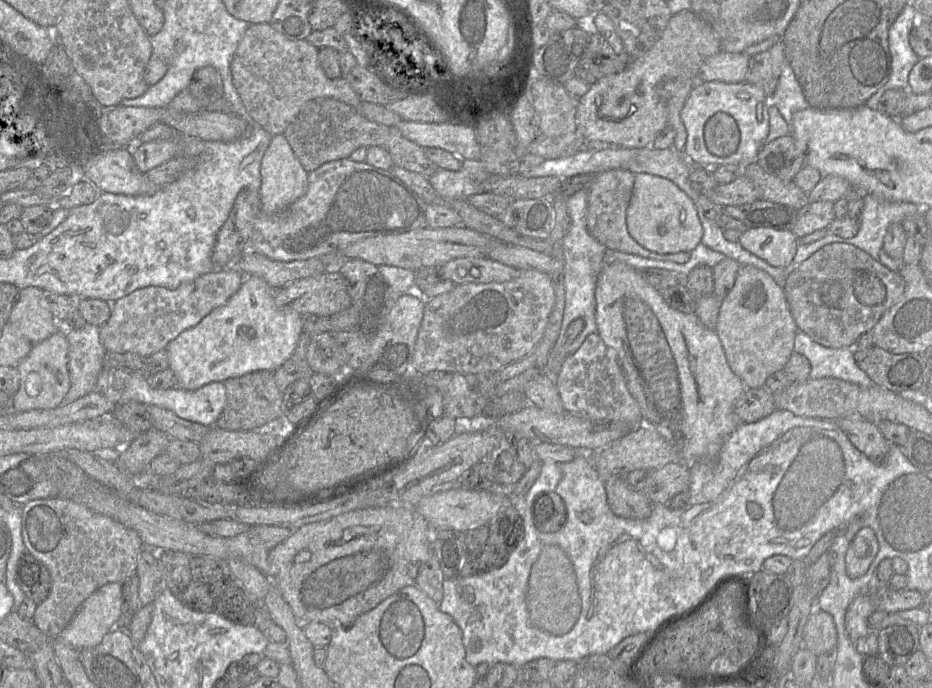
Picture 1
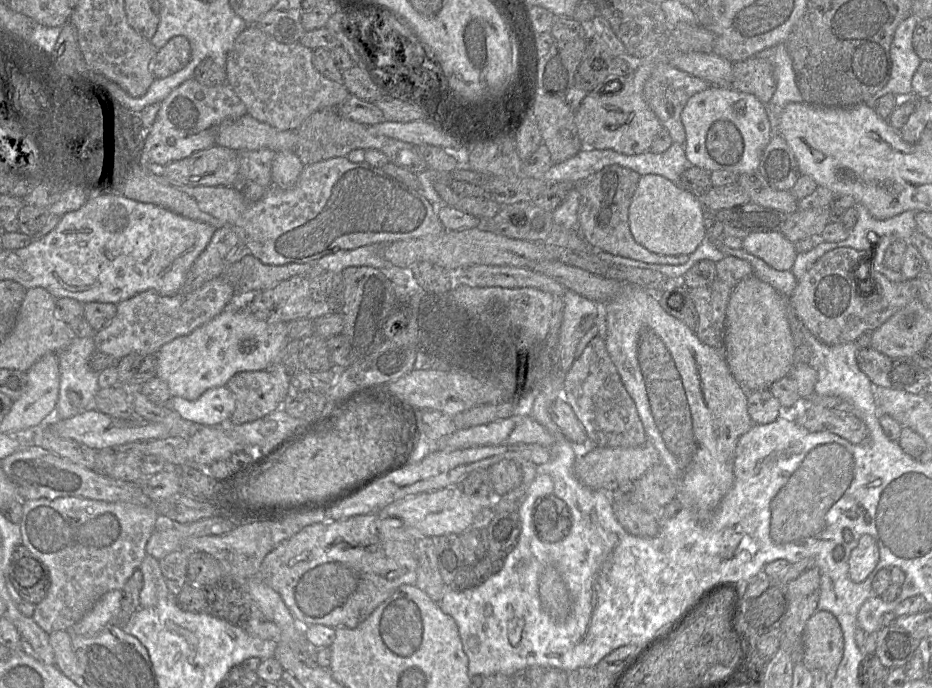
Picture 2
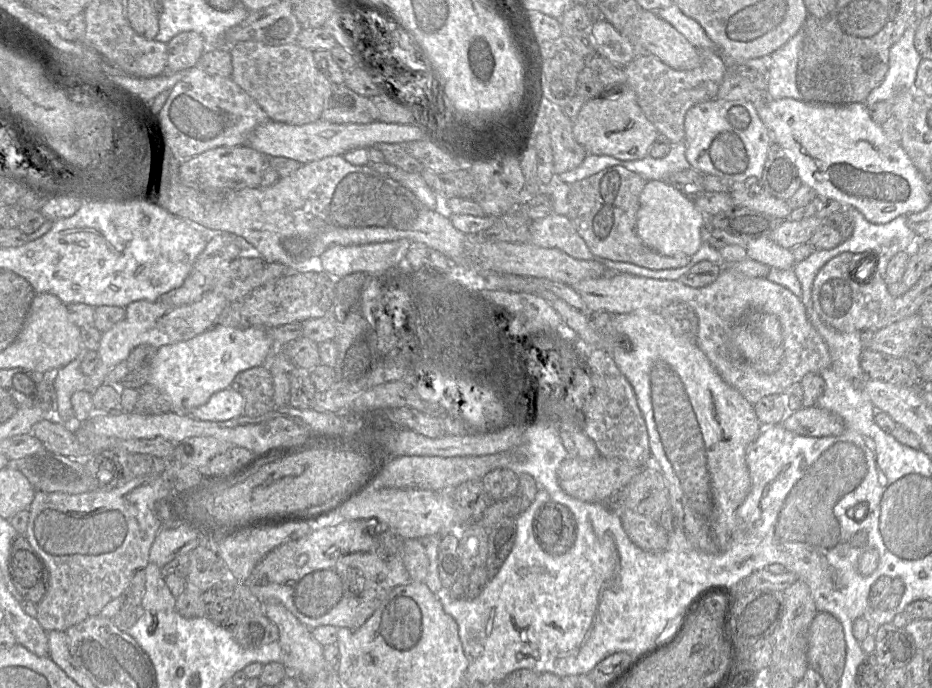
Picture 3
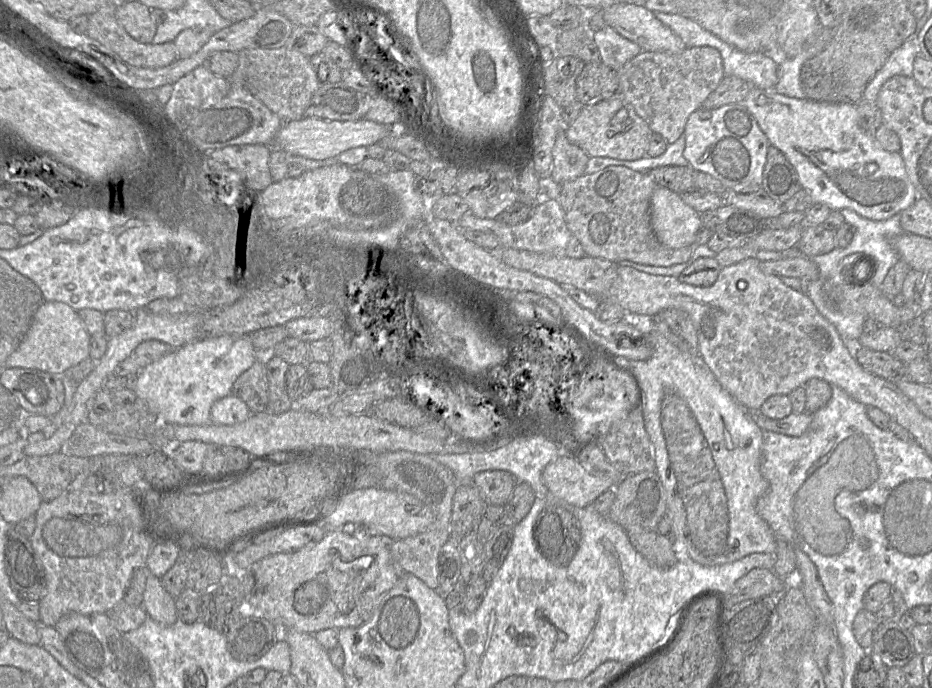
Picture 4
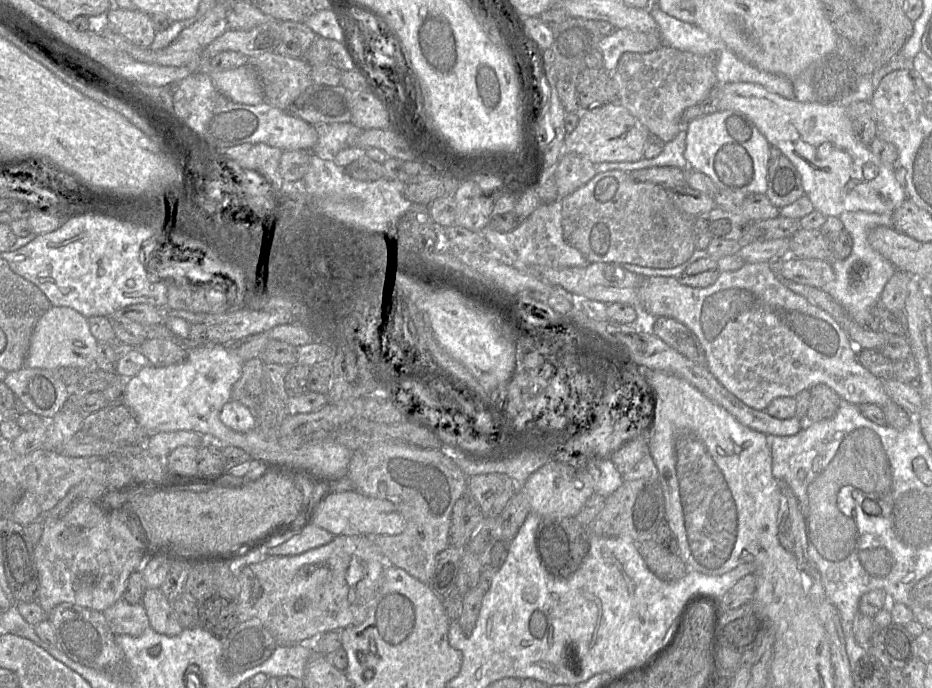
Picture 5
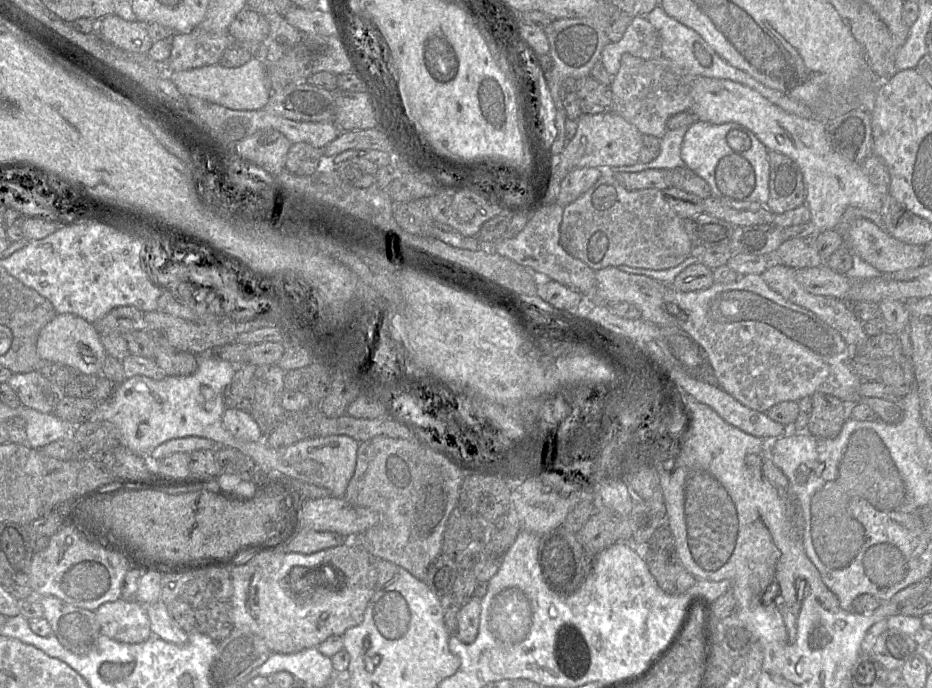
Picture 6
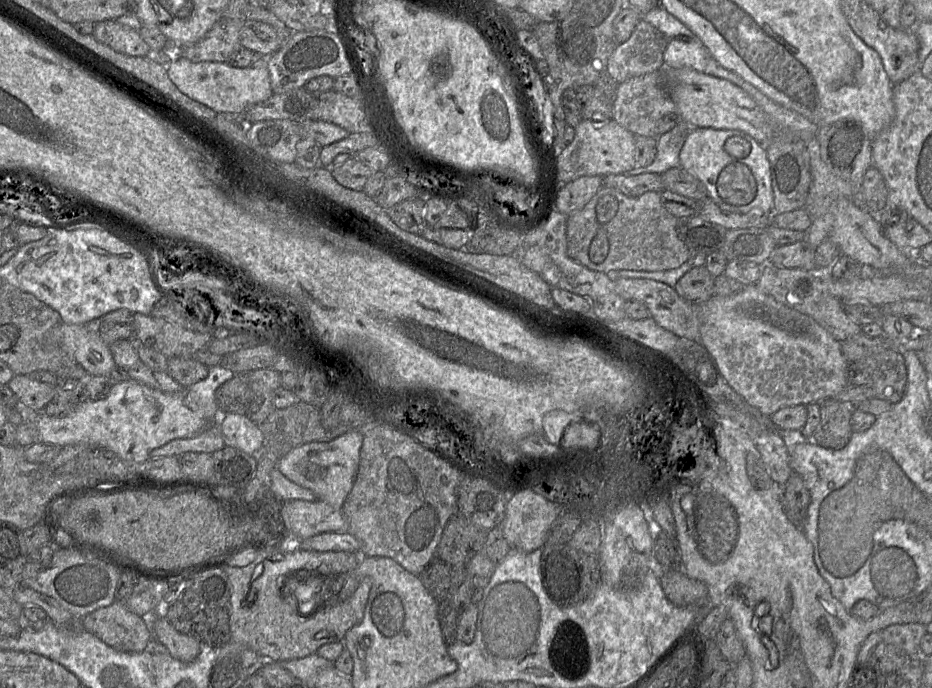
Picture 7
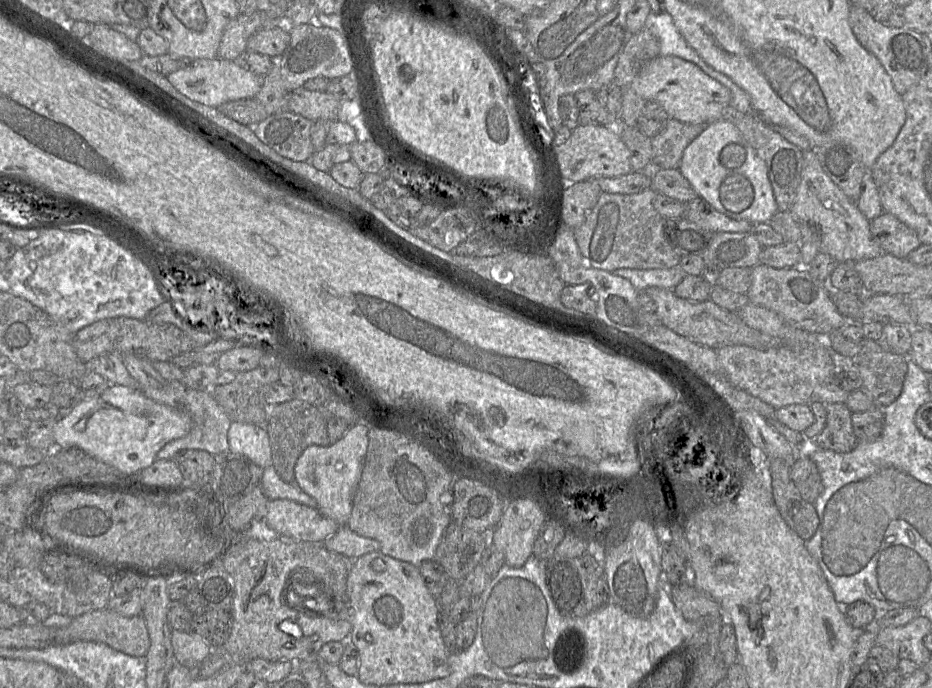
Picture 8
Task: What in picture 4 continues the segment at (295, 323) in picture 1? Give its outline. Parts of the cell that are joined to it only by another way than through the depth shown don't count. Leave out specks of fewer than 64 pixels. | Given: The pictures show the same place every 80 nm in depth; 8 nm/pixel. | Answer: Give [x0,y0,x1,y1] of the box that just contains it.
[131,335,258,425]

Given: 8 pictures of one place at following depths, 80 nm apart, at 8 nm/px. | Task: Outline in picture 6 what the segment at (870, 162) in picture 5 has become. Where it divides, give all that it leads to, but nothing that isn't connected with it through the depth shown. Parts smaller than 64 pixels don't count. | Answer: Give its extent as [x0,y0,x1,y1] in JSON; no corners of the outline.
[691,76,891,234]

